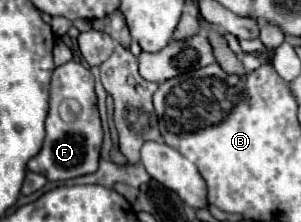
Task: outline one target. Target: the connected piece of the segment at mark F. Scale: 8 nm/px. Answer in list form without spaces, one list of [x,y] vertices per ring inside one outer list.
[[[67,61],[53,71],[43,149],[27,163],[27,169],[45,175],[49,181],[67,181],[87,173],[95,173],[99,167],[101,145],[103,125],[97,109],[95,77],[85,65]]]

